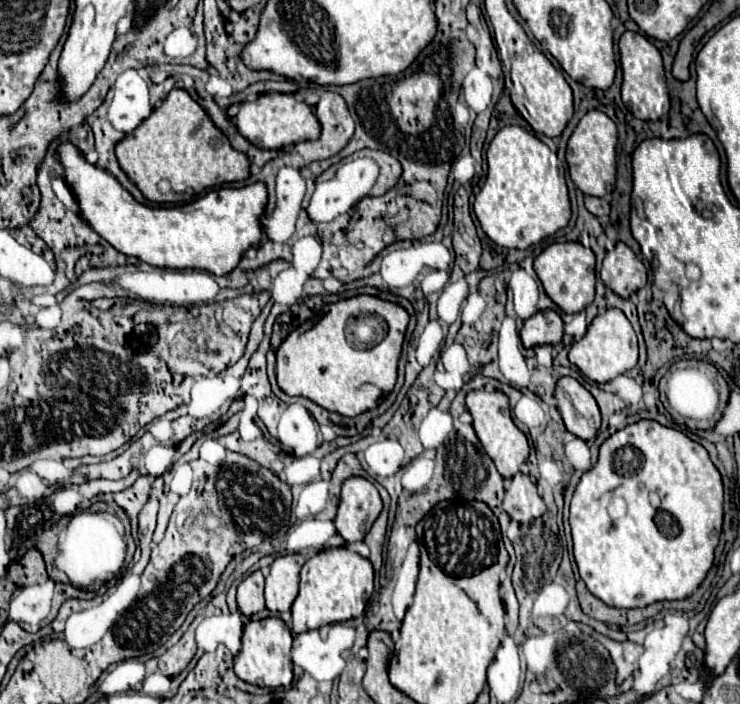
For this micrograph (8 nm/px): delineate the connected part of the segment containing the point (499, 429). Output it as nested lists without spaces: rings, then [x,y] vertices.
[[[472,390],[466,396],[466,408],[472,414],[474,430],[478,440],[482,442],[486,454],[492,458],[496,464],[496,470],[502,474],[502,478],[512,478],[520,466],[526,462],[530,454],[530,446],[526,436],[514,426],[512,416],[510,416],[510,406],[508,406],[508,396],[502,392],[486,392],[486,390]]]

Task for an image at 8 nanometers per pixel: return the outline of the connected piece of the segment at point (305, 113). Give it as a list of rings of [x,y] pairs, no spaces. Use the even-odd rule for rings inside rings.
[[[268,92],[252,102],[240,104],[240,112],[236,114],[236,128],[248,142],[264,150],[280,150],[288,144],[316,140],[320,136],[320,122],[314,116],[314,110],[306,102],[298,102],[292,94],[280,92]]]

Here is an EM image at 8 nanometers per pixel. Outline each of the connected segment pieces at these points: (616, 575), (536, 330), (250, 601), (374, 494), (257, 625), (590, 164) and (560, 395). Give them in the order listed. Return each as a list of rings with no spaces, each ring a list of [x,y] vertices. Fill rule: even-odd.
[[[640,420],[636,424],[626,426],[624,430],[618,430],[616,434],[612,434],[600,446],[600,458],[598,458],[596,466],[582,474],[582,478],[578,482],[578,488],[576,488],[574,496],[572,496],[572,502],[570,502],[570,526],[572,526],[572,540],[574,540],[574,560],[578,564],[580,578],[584,580],[586,588],[598,600],[602,600],[604,604],[608,604],[612,608],[644,608],[644,606],[660,602],[660,600],[684,600],[706,578],[706,574],[708,574],[708,570],[712,566],[712,560],[714,560],[714,550],[718,546],[720,532],[722,532],[722,478],[720,478],[720,472],[710,462],[710,456],[708,456],[706,448],[702,448],[698,442],[690,440],[686,434],[682,434],[682,432],[678,432],[674,428],[666,428],[666,426],[662,426],[658,422],[652,422],[652,420]],[[626,446],[636,448],[640,452],[640,456],[642,456],[640,468],[634,470],[634,474],[630,474],[630,476],[618,474],[614,470],[614,466],[612,466],[616,450],[626,448]]]
[[[538,310],[522,326],[524,348],[534,348],[540,344],[558,344],[564,334],[564,322],[554,310]]]
[[[260,570],[250,574],[238,584],[236,600],[238,600],[238,610],[248,618],[264,610],[264,576]]]
[[[354,476],[342,484],[338,516],[334,520],[338,534],[346,542],[358,542],[372,528],[382,510],[382,498],[372,482]]]
[[[266,618],[258,622],[248,622],[242,634],[242,650],[234,658],[234,672],[240,680],[256,684],[262,688],[290,688],[292,684],[292,632],[280,618]]]
[[[598,110],[588,112],[576,126],[574,134],[568,140],[566,148],[566,162],[572,182],[588,196],[608,196],[614,190],[614,178],[616,178],[616,124]]]
[[[566,376],[558,380],[554,398],[568,432],[592,440],[600,428],[600,410],[594,396],[578,380]]]

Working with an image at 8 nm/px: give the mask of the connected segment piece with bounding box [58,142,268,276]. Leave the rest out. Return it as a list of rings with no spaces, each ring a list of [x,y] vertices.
[[[72,142],[58,146],[58,158],[64,168],[64,178],[74,192],[80,216],[118,252],[150,266],[172,270],[192,268],[226,276],[238,266],[248,248],[260,246],[266,238],[260,224],[268,204],[268,188],[264,182],[254,182],[244,188],[212,190],[176,208],[150,208],[138,204],[110,172],[90,164]]]

